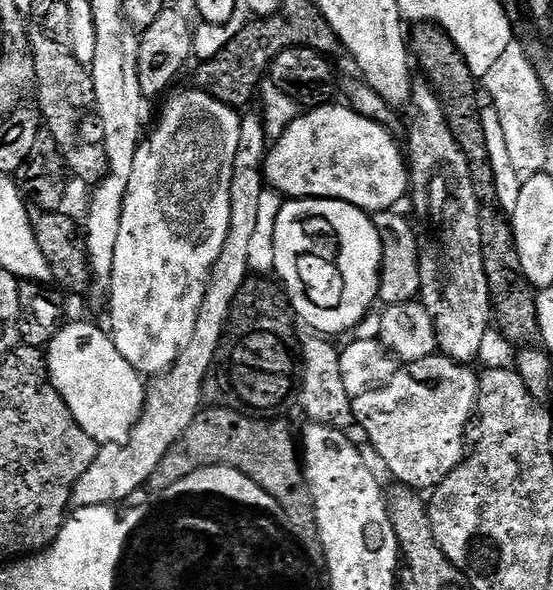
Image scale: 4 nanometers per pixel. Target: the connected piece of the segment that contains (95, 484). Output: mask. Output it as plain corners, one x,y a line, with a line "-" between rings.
259,112
247,113
240,119
238,155
234,157
234,179
230,183
230,231
226,235
226,247
222,247
222,255
218,257
212,278
208,280
206,299
202,301
194,335
171,369
159,374
153,380
156,382
147,386
144,413
140,422
132,428
127,442
97,448
94,463
86,467
86,475
82,475
82,479
78,479
72,488
72,505
76,509
115,506
116,501
124,501
131,493
143,490
158,463
162,463
165,455
176,446
176,441
188,430
196,414
201,412
203,381
213,372
234,299
250,277
250,247
254,231
257,230
258,207
266,188
264,160
268,158
270,142
264,130
264,118

